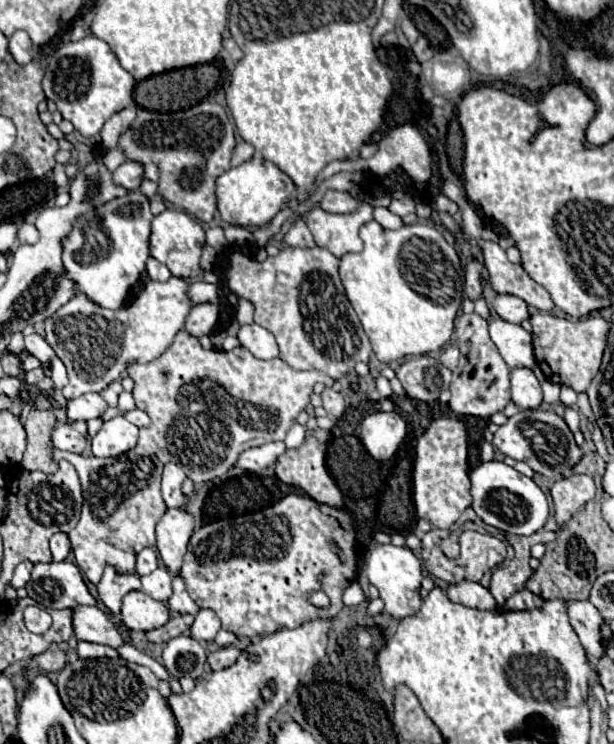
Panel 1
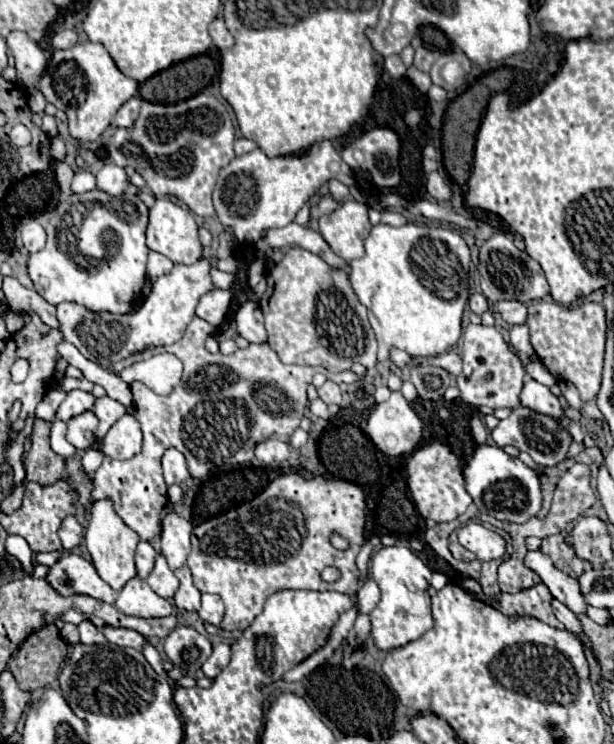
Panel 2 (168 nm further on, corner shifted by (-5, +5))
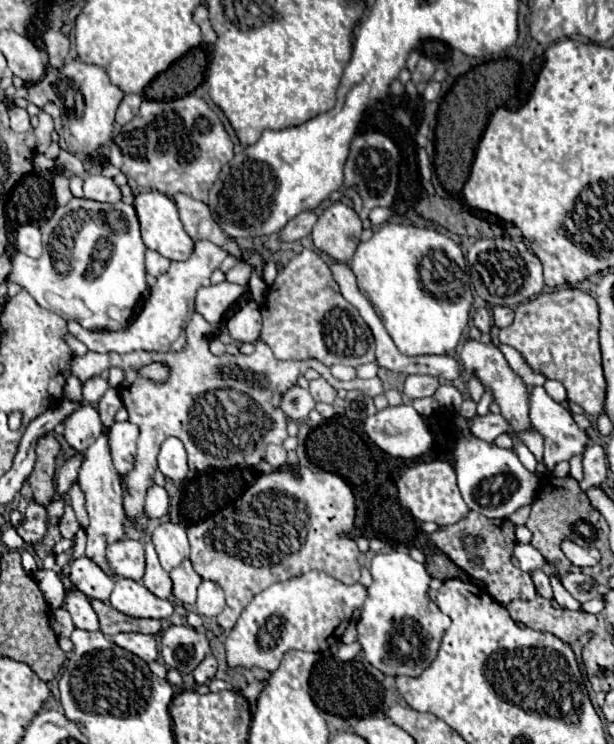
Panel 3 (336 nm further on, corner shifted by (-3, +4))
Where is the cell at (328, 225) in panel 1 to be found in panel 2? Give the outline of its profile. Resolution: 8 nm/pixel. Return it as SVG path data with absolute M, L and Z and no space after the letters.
M351 199L319 219L319 233L345 261L353 261L365 253L363 243L371 231L367 209L367 205Z

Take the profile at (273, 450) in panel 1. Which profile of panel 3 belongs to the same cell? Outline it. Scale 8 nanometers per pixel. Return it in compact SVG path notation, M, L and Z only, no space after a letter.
M269 444L267 450L265 450L265 460L273 466L273 468L281 468L285 466L285 458L287 458L287 452L283 446L275 446L275 444Z

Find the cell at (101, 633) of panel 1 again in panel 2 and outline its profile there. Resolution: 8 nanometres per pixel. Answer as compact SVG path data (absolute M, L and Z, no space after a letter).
M103 627L101 629L103 635L107 637L109 643L113 645L119 645L119 647L133 647L137 651L143 649L145 645L145 637L137 631L131 631L131 629L123 629L123 627Z

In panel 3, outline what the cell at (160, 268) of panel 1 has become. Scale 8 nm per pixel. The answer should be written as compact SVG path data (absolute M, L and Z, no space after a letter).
M147 250L147 254L145 254L145 268L147 268L147 274L149 274L149 276L157 278L157 276L161 276L163 272L167 272L169 260L163 258L163 256L159 256L159 254L153 252L153 250Z

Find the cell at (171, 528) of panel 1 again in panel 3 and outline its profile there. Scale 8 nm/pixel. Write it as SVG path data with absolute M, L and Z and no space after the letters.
M163 522L153 532L153 544L159 554L161 566L169 572L189 558L189 540L185 528L175 522Z

